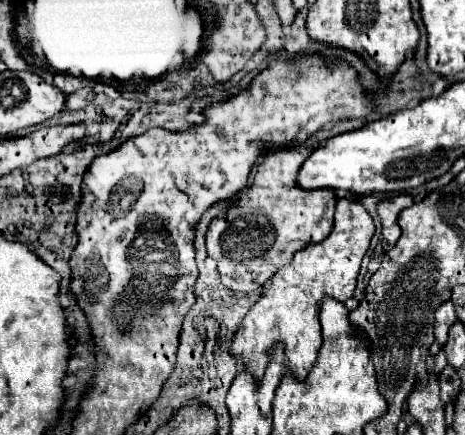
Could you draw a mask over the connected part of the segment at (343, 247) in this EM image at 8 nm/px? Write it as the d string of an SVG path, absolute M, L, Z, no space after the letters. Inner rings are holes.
M356 197L338 199L332 233L322 243L308 245L306 249L298 251L290 265L282 267L282 271L276 271L268 289L242 319L240 329L234 335L234 343L230 347L230 353L242 361L244 369L256 381L262 379L268 367L270 349L274 347L274 343L284 345L284 365L292 371L292 375L298 381L302 381L308 375L322 347L322 333L318 321L320 303L324 295L340 303L354 295L360 263L370 247L372 235L372 217L366 213L360 201Z

